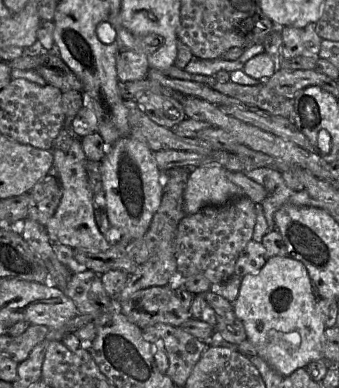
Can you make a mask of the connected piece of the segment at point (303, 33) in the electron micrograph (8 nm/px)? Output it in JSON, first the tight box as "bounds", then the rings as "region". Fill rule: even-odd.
{"bounds":[280,23,322,58],"region":[[[309,23],[301,28],[281,27],[280,32],[282,38],[280,56],[282,58],[311,56],[319,53],[322,39],[316,33],[314,23]]]}

